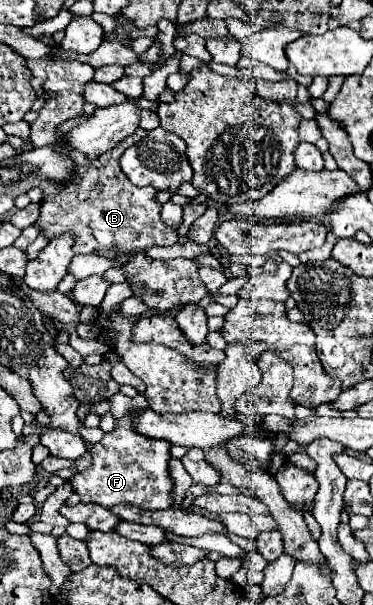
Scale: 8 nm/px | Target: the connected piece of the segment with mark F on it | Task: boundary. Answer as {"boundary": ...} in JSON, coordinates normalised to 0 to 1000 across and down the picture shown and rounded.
{"boundary":[[[335,684],[314,694],[298,717],[244,737],[244,770],[190,790],[217,830],[249,830],[282,840],[357,833],[383,843],[442,843],[464,836],[464,790],[453,783],[458,731],[373,717],[362,711],[362,691],[357,684]]]}

